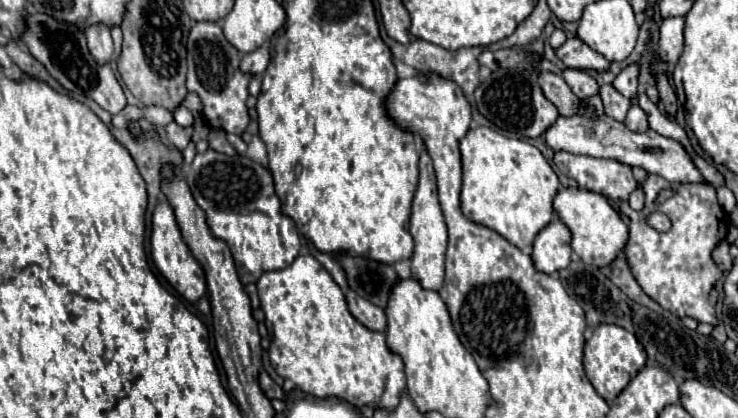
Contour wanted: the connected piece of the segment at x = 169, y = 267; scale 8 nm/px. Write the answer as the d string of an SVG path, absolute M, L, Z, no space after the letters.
M161 197L161 201L157 203L155 211L153 211L153 225L151 225L151 257L153 257L153 263L155 267L159 269L159 273L169 281L169 285L179 293L183 295L187 301L195 303L203 297L205 289L207 289L207 283L205 283L205 275L203 275L203 269L201 265L193 259L189 247L185 245L183 237L181 237L181 231L179 231L179 225L177 225L177 219L175 219L175 213L173 213L173 207L169 205L167 197Z

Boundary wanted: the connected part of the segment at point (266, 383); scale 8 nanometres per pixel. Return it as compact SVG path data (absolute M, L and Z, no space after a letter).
M261 371L259 373L259 385L261 385L261 391L269 397L269 399L283 399L283 389L277 385L275 389L275 383L273 379L267 375L267 371Z

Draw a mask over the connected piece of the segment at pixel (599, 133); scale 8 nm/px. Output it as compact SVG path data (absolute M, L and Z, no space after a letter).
M581 115L559 117L557 123L553 123L553 127L549 127L549 131L545 133L545 141L555 151L569 151L569 153L591 155L591 157L601 157L601 159L615 159L615 161L631 165L631 167L641 167L647 173L661 175L673 183L705 181L699 175L699 171L695 169L689 153L677 141L657 135L653 129L649 129L645 133L629 131L623 123L619 123L607 115L601 115L595 119L581 117Z

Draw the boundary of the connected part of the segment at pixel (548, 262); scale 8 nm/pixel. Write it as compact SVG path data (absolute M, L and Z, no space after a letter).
M551 221L545 229L539 231L533 243L533 265L537 271L553 275L569 265L571 247L569 247L569 229L559 221Z

